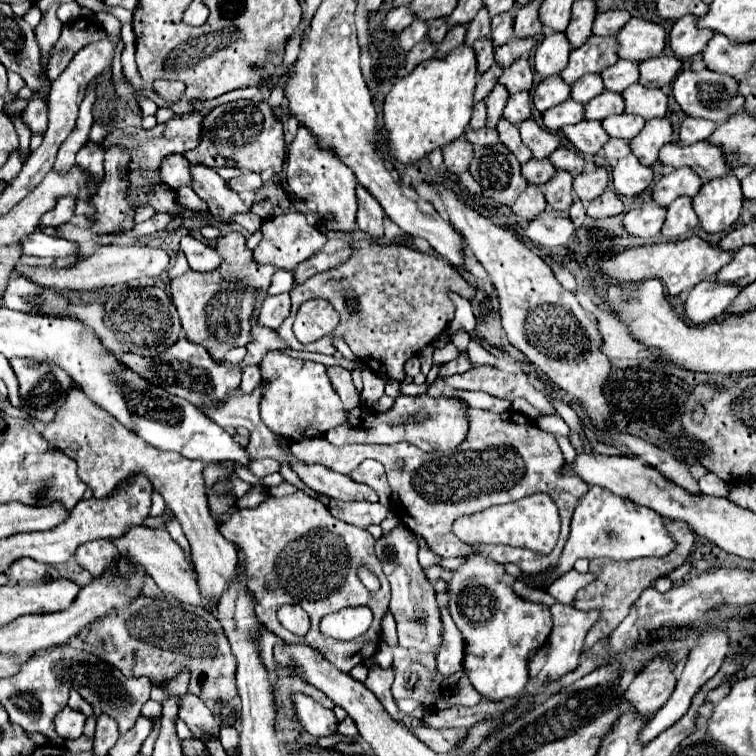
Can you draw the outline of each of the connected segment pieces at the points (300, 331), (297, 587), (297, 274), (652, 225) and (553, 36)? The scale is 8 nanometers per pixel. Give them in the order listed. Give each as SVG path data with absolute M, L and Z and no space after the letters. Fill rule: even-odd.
M312 299L300 307L293 324L293 331L300 340L312 337L314 341L332 332L337 325L338 313L334 311L334 307L324 299Z
M296 491L286 497L268 497L254 509L238 509L220 527L220 533L240 545L246 553L248 565L248 589L256 601L256 615L260 623L284 641L308 643L324 653L324 657L344 673L358 663L372 657L380 643L380 619L390 603L390 585L384 577L382 563L374 553L374 539L368 531L348 525L332 517L320 501L312 501L304 493ZM368 565L380 579L380 591L368 591L358 579L358 567ZM270 583L266 589L264 585ZM284 603L296 603L310 615L310 631L298 637L284 629L276 619L276 611ZM350 605L366 605L374 613L370 629L352 641L334 641L318 631L318 623L324 615L340 611Z
M346 247L346 249L342 249L342 251L334 253L334 255L328 255L328 253L324 253L324 251L312 255L310 259L302 261L302 263L296 267L296 271L294 271L294 283L300 285L300 283L304 283L306 279L310 279L312 275L322 273L322 271L328 271L328 269L340 265L340 261L346 261L348 255L352 255L352 247Z
M646 201L640 207L630 209L622 219L622 227L628 231L628 235L644 239L658 235L662 223L664 223L664 209L656 207L654 201Z
M550 33L542 39L534 53L534 69L542 77L558 75L568 65L570 45L564 33Z

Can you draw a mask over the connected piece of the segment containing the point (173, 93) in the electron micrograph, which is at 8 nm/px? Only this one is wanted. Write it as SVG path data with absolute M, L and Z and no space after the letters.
M158 79L158 81L154 81L152 89L154 89L162 99L166 99L168 103L176 103L176 101L180 101L182 95L184 95L186 83L182 83L182 81L166 81L166 79Z

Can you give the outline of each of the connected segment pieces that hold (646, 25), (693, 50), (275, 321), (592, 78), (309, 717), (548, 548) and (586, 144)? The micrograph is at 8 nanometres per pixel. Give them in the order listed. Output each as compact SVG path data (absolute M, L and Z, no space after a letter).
M630 19L618 33L618 57L628 61L646 61L658 57L666 45L666 33L662 25L646 19Z
M682 17L674 23L668 43L670 43L672 53L684 59L684 57L698 55L712 35L714 35L712 31L696 27L696 17Z
M280 293L276 297L266 297L258 323L266 325L270 329L278 329L288 315L290 315L290 295Z
M588 73L588 75L580 77L580 81L576 81L576 83L572 85L570 99L578 101L578 103L588 103L588 101L594 99L600 91L604 91L604 85L602 85L602 81L600 81L600 75Z
M292 693L290 699L304 731L308 731L314 737L334 735L338 721L330 709L322 707L310 695L304 695L304 693Z
M534 493L516 503L496 505L480 513L460 517L452 525L452 533L466 545L496 543L496 545L524 547L534 553L552 553L560 535L560 517L558 517L558 507L548 493Z
M580 121L576 125L566 125L562 127L562 133L582 155L596 155L610 139L608 133L604 133L600 121Z

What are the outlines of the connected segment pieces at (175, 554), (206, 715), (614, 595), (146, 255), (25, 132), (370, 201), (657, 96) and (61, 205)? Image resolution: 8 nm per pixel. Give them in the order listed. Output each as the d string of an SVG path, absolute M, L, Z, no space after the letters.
M144 525L142 527L132 527L126 535L116 539L116 547L118 547L120 555L132 559L134 563L144 565L146 573L154 579L154 583L160 587L162 593L174 595L182 603L198 605L198 607L204 607L208 611L216 605L214 599L208 599L200 593L194 563L190 563L186 559L186 553L182 551L182 547L168 535L168 531L164 527L162 529L150 529L150 527L144 527Z
M186 693L178 699L178 717L190 727L190 731L206 741L208 735L216 735L218 737L218 731L220 731L220 721L212 715L210 707L194 697L192 693Z
M668 519L666 521L666 529L668 533L672 535L672 539L678 541L678 547L668 555L668 557L662 557L662 559L636 559L636 561L628 561L628 563L616 563L614 559L592 559L590 561L590 571L596 575L596 581L592 585L588 585L584 591L578 593L578 597L574 599L574 607L578 609L600 609L602 611L602 617L600 621L590 629L588 637L586 637L586 645L584 645L584 651L588 651L598 639L604 639L608 637L620 623L622 619L628 615L628 609L632 607L632 603L640 597L640 593L650 587L660 575L666 575L670 571L674 571L676 567L680 567L690 549L692 549L692 543L694 543L694 533L692 529L684 523L684 521L672 521Z
M100 245L94 253L80 259L72 269L50 269L50 267L26 267L24 275L32 281L38 281L38 285L46 287L58 287L58 289L72 289L72 291L94 291L100 287L110 285L124 285L138 277L158 277L164 273L170 265L168 253L154 247L118 247L118 245Z
M18 119L18 121L14 121L14 127L16 127L16 131L18 131L18 137L20 137L20 149L24 151L24 153L28 153L28 145L30 145L30 129L22 123L22 119Z
M356 187L358 195L358 229L368 233L374 239L380 239L384 235L384 211L380 209L380 203L366 191Z
M634 83L622 93L622 97L624 97L624 113L640 115L646 121L666 115L668 97L660 89L648 89L640 83Z
M64 195L64 197L58 197L56 205L52 211L48 211L40 225L50 225L50 227L60 227L62 223L68 223L74 215L74 207L76 207L76 197L72 195Z

